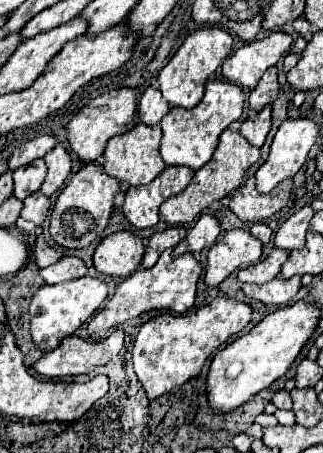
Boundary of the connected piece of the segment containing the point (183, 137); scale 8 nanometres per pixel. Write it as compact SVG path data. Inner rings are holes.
M209 79L205 83L205 97L201 99L201 103L197 107L193 107L193 109L173 107L161 119L161 129L163 129L161 159L167 165L185 165L193 171L201 169L211 159L211 155L217 147L217 139L223 133L223 129L227 129L231 121L237 121L241 117L243 103L245 103L245 93L241 87L237 87L229 81Z

